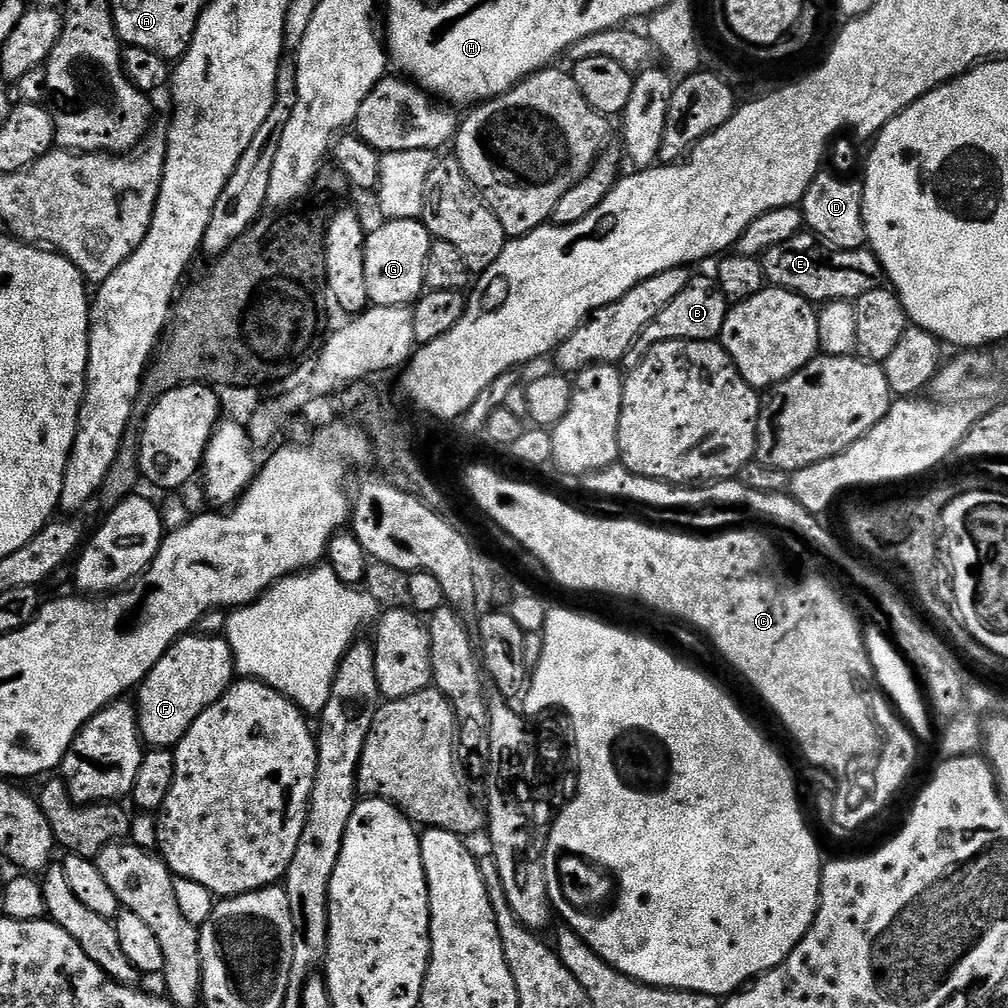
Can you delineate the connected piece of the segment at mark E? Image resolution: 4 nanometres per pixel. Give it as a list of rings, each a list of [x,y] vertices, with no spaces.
[[[801,234],[790,238],[790,242],[782,242],[782,246],[774,246],[764,253],[762,259],[771,287],[785,288],[804,300],[811,300],[816,306],[823,306],[831,300],[854,302],[862,298],[862,294],[870,294],[870,290],[881,287],[885,279],[879,258],[867,247],[841,252],[825,246],[811,234]]]

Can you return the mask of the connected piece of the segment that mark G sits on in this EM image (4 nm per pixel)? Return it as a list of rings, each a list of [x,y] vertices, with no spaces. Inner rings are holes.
[[[423,219],[383,221],[381,228],[367,233],[364,242],[366,258],[366,290],[369,301],[375,306],[412,306],[424,295],[426,254],[430,254],[432,235],[426,230]]]

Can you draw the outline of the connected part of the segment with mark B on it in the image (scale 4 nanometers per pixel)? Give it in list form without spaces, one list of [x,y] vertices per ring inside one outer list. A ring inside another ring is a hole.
[[[693,275],[686,290],[682,290],[682,294],[678,294],[678,298],[674,298],[674,302],[670,302],[670,306],[666,306],[666,310],[662,310],[662,314],[658,314],[650,326],[646,326],[646,330],[642,330],[634,346],[624,355],[623,367],[631,370],[638,366],[651,348],[667,340],[716,340],[728,317],[729,307],[730,301],[711,275]]]

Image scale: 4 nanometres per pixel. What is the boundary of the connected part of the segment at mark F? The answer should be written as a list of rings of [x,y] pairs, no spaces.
[[[199,634],[181,636],[138,688],[140,735],[145,745],[156,750],[175,749],[193,722],[233,683],[234,665],[227,639]]]

